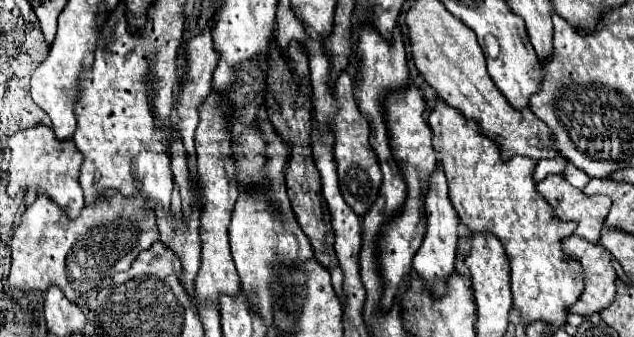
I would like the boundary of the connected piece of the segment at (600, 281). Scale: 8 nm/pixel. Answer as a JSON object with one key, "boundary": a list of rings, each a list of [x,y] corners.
{"boundary":[[[569,236],[563,242],[563,254],[575,258],[583,270],[583,296],[571,306],[571,312],[589,316],[601,312],[615,298],[615,270],[611,266],[611,254],[601,244],[591,244],[579,236]]]}

